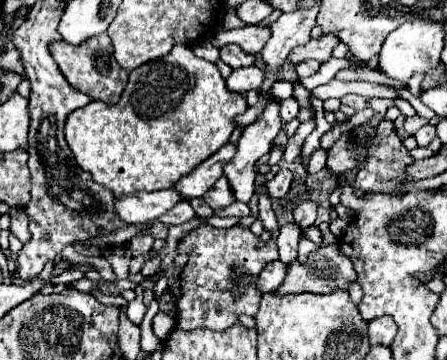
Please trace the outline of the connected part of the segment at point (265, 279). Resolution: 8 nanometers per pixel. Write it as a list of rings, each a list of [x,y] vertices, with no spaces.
[[[275,260],[275,262],[269,262],[261,274],[259,274],[259,280],[257,280],[257,290],[261,290],[263,294],[269,294],[275,290],[275,286],[279,286],[279,282],[283,282],[283,274],[285,274],[285,264]]]

